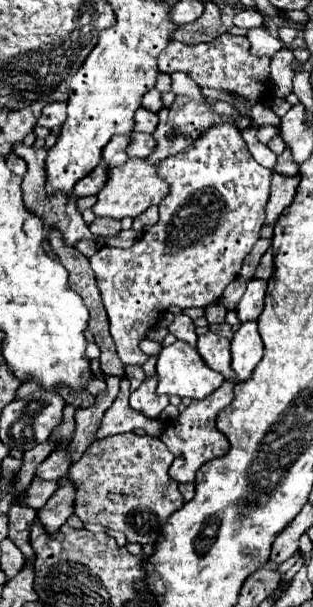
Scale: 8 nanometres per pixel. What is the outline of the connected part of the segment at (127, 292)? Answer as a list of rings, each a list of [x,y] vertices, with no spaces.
[[[215,125],[207,129],[193,147],[161,161],[157,169],[171,185],[171,193],[159,205],[159,221],[133,247],[119,249],[103,245],[89,257],[111,321],[111,337],[117,355],[125,365],[143,365],[147,361],[147,355],[139,349],[139,341],[171,305],[185,309],[207,307],[219,301],[225,287],[237,279],[243,259],[259,239],[259,231],[265,223],[265,205],[271,195],[271,171],[251,159],[243,135],[231,125]]]

